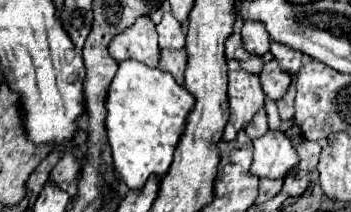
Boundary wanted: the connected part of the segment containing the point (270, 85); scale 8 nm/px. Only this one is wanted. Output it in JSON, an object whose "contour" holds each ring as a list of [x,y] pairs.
{"contour":[[[275,60],[265,62],[265,66],[261,70],[261,86],[263,86],[263,92],[267,94],[267,98],[279,100],[287,92],[289,82],[291,82],[291,78],[285,72],[281,72],[281,68],[279,68],[279,64],[275,64]]]}

